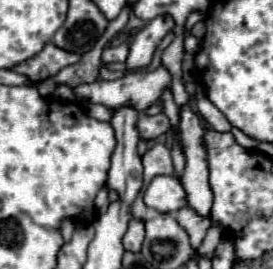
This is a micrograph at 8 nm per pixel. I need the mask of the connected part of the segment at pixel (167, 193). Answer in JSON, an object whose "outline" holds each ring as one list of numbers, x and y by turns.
{"outline":[[172,175,154,177,146,189,144,203,160,213,172,213,188,205,182,183,178,181,178,177,172,177]]}

